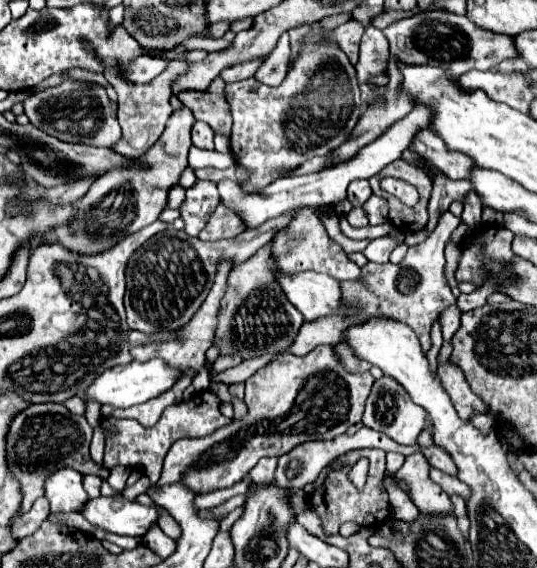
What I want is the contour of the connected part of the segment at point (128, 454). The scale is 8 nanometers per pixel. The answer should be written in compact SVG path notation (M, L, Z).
M197 392L193 396L191 402L179 402L173 406L167 406L159 418L159 422L151 428L141 426L137 420L119 420L119 418L111 418L109 426L115 426L115 434L105 436L105 458L103 458L103 466L105 468L113 468L113 466L129 466L129 468L141 468L149 480L151 486L157 486L161 468L163 468L163 460L169 452L169 448L181 440L181 438L201 438L207 436L211 432L215 432L217 428L229 424L229 418L225 418L219 412L219 398L213 392Z

